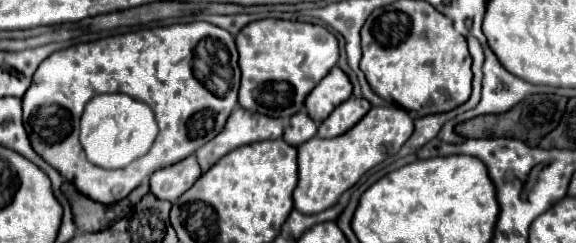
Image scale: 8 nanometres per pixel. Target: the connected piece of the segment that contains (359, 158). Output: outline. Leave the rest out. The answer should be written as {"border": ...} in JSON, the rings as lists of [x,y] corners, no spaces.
{"border":[[[378,106],[372,108],[362,118],[362,122],[338,138],[310,138],[310,142],[298,146],[298,186],[294,190],[294,208],[302,214],[318,214],[328,210],[338,202],[342,192],[360,180],[362,174],[366,174],[372,166],[380,164],[388,156],[396,154],[412,136],[412,132],[414,122],[406,110]]]}

